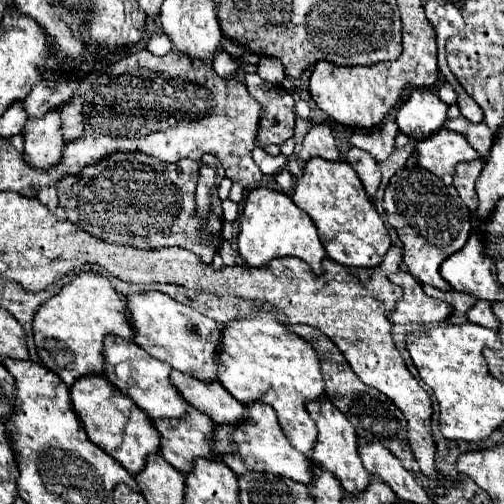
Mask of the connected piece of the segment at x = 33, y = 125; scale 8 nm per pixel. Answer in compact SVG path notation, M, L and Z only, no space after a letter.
M51 111L43 119L29 119L25 123L25 153L23 159L33 169L53 169L61 163L65 141L61 137L59 113Z

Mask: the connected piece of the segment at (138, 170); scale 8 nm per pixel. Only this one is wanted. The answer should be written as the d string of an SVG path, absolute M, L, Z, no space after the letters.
M111 153L99 159L93 165L87 165L77 175L65 175L57 183L59 205L65 209L67 219L83 229L85 233L115 243L115 245L131 245L139 249L161 249L161 247L185 247L189 251L197 251L195 247L195 229L199 223L195 221L195 185L199 177L201 161L181 159L177 165L167 167L155 157L147 157L147 153Z

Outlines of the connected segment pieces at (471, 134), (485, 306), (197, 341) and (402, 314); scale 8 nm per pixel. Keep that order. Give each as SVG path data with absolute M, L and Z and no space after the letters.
M459 117L459 119L445 121L445 127L451 129L451 131L461 133L461 135L467 139L467 143L469 143L475 151L479 151L481 157L487 157L487 155L489 155L489 149L491 149L491 145L493 145L495 133L491 133L491 131L487 129L487 125L483 125L483 123L471 123L471 121L467 121L465 117Z
M479 300L479 303L475 303L475 307L471 311L467 311L467 319L471 323L477 323L477 325L489 327L489 329L499 329L499 325L501 325L492 311L492 302L487 300Z
M143 291L141 295L131 295L127 297L127 307L131 313L131 325L135 329L133 341L141 349L195 379L217 381L217 347L221 343L219 323L159 291Z
M399 271L395 275L389 275L389 279L403 287L403 299L399 301L397 309L387 313L389 321L395 325L405 323L443 323L451 315L451 305L439 299L429 297L421 283L411 277L407 271Z

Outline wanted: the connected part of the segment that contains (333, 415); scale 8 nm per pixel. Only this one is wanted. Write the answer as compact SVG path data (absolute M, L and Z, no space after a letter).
M317 399L317 401L307 401L307 411L311 413L313 421L317 423L317 429L319 429L319 437L317 437L317 443L313 447L313 453L311 453L311 461L319 467L323 467L325 471L333 473L343 489L357 497L361 495L367 485L371 483L371 473L363 467L361 463L361 457L359 457L359 443L357 443L357 433L353 429L353 425L347 421L347 417L343 417L343 413L339 409L335 409L335 405L329 403L329 399Z

